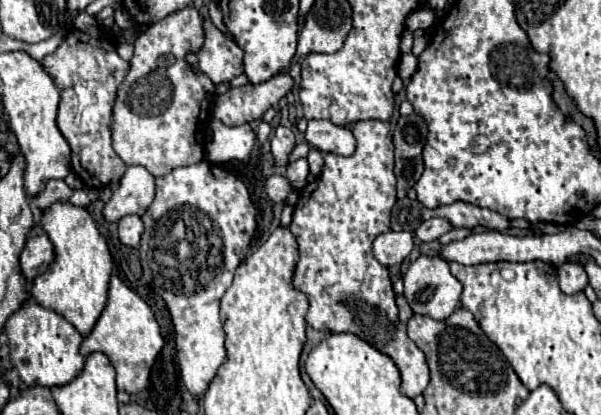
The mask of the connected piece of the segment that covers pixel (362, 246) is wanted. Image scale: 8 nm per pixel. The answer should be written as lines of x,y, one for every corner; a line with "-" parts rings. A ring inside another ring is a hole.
358,121
352,133
358,141
356,153
350,157
326,153
322,173
300,191
300,201
294,207
290,223
300,249
294,285
310,299
308,325
320,331
356,333
378,351
390,355
402,375
400,393
414,399
430,381
428,365
398,319
388,269
372,255
372,241
390,229
390,211
396,203
390,123
-
386,331
394,331
388,341

